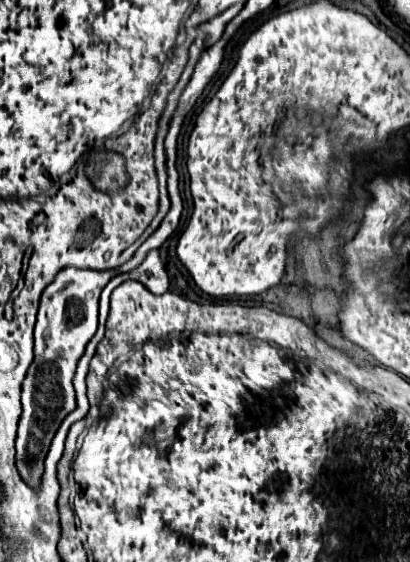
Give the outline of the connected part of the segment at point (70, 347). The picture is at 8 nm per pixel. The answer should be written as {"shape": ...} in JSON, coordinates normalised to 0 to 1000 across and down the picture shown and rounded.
{"shape":[[[327,459],[273,480],[161,473],[98,527],[93,569],[83,580],[83,644],[54,680],[54,740],[39,779],[39,829],[59,858],[73,858],[73,865],[98,861],[102,822],[117,794],[151,747],[185,726],[176,673],[185,648],[205,630],[210,609],[220,609],[239,584],[239,527],[278,488],[327,477],[322,463]]]}

